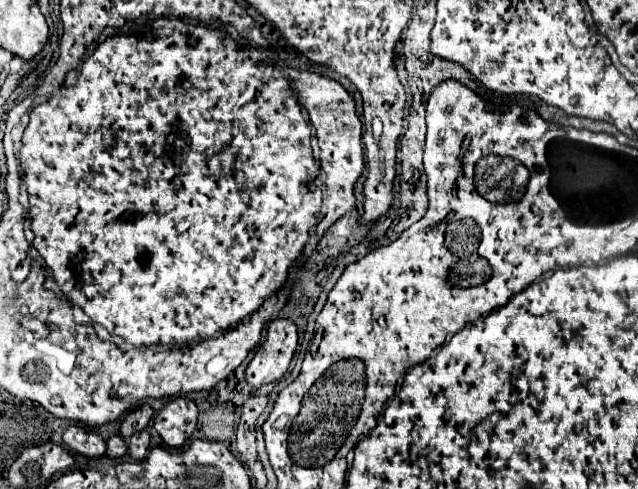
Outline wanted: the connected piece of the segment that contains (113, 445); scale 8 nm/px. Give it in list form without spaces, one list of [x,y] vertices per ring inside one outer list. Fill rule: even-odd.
[[[113,435],[107,439],[107,457],[119,459],[119,457],[125,457],[125,453],[127,453],[125,439],[121,439],[119,435]]]

